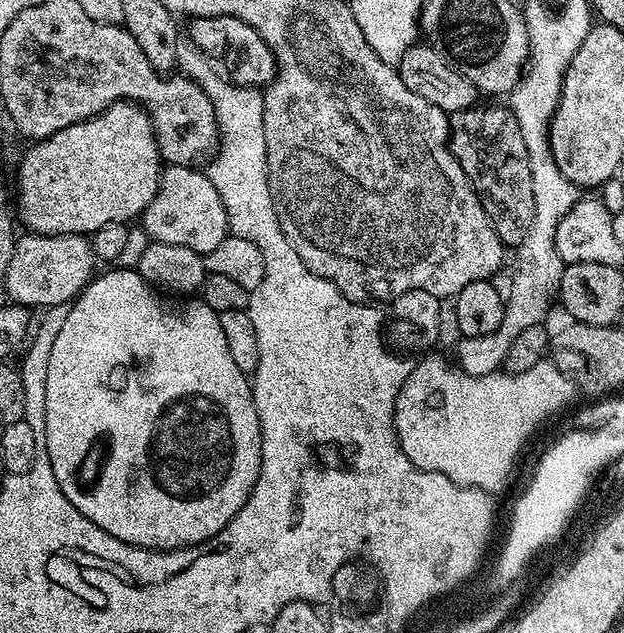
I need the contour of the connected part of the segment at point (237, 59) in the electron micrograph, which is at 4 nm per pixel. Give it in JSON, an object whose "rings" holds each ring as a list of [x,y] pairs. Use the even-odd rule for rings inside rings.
{"rings":[[[235,16],[193,18],[190,23],[188,41],[197,45],[208,58],[212,58],[235,85],[264,88],[277,75],[277,61],[271,48],[267,48],[263,36],[259,36],[251,24],[243,24],[243,20]]]}

